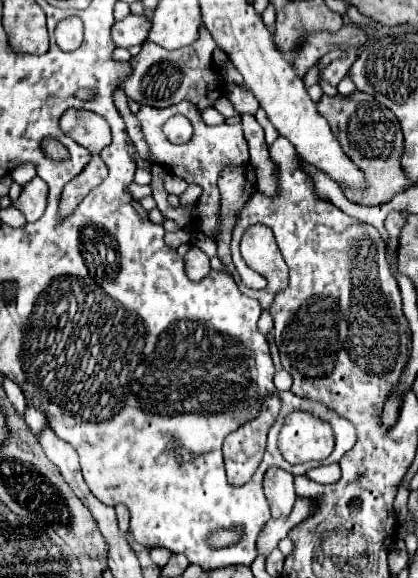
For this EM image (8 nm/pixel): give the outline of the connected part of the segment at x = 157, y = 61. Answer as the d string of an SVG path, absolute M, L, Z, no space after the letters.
M204 27L200 29L200 39L196 43L182 47L178 51L168 51L152 41L146 41L142 45L142 51L130 59L132 75L128 77L128 81L124 81L122 89L128 95L128 99L134 99L140 105L150 105L156 109L172 107L180 101L190 101L200 111L212 107L224 91L224 85L220 85L220 75L210 69L214 49L216 41Z

